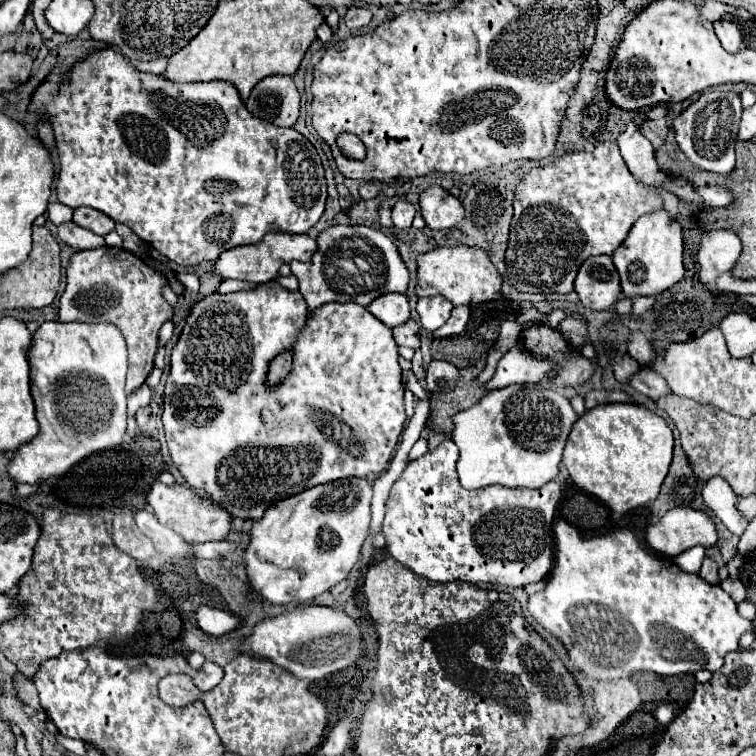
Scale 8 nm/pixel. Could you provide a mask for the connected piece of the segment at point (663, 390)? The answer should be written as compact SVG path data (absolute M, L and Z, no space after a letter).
M639 368L639 372L635 372L631 378L629 378L629 386L635 390L635 392L641 392L653 400L661 398L667 394L667 382L661 374L649 370L649 368Z

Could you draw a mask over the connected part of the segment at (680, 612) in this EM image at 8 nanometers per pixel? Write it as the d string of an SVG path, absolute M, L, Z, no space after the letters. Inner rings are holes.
M561 518L555 522L553 532L555 566L545 590L529 598L529 612L545 630L565 644L573 664L593 680L623 678L637 670L649 670L659 676L693 674L697 670L717 672L723 666L725 654L735 652L739 638L753 626L739 616L737 604L721 586L707 584L701 576L687 574L671 560L667 562L651 554L627 528L583 540L579 530Z

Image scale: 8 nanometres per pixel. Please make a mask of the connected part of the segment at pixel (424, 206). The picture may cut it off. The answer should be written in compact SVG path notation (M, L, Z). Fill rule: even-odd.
M429 186L421 192L419 198L421 214L429 228L443 230L453 228L463 220L463 206L461 202L441 186Z

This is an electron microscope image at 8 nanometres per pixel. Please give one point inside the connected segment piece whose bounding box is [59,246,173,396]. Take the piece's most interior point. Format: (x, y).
(111, 285)

